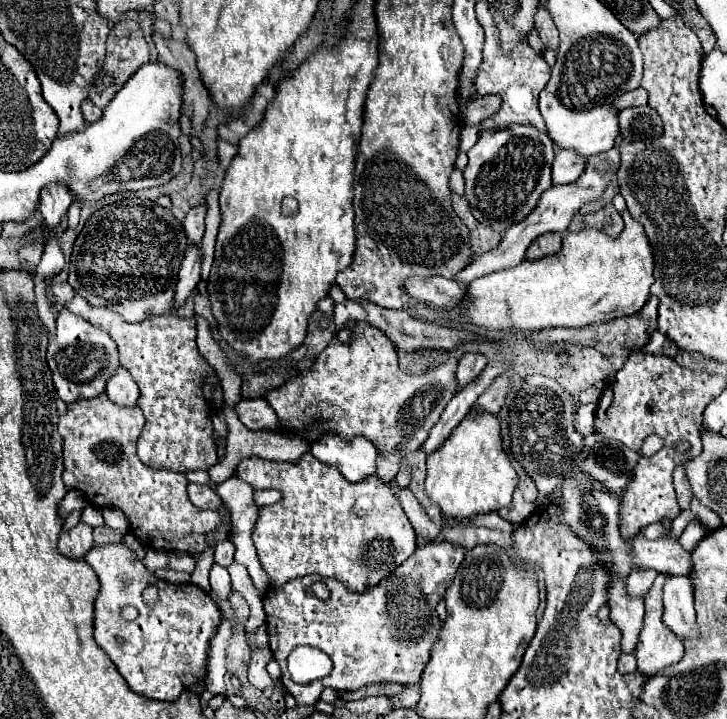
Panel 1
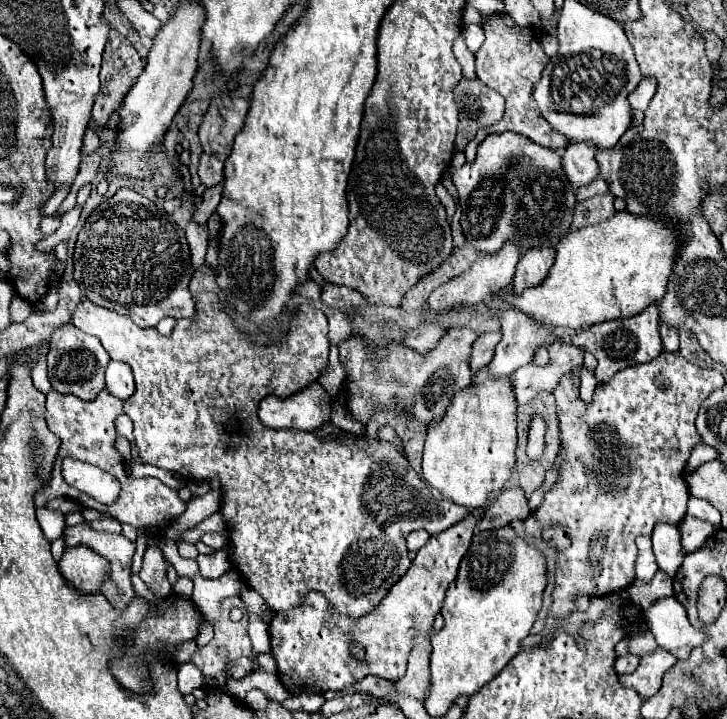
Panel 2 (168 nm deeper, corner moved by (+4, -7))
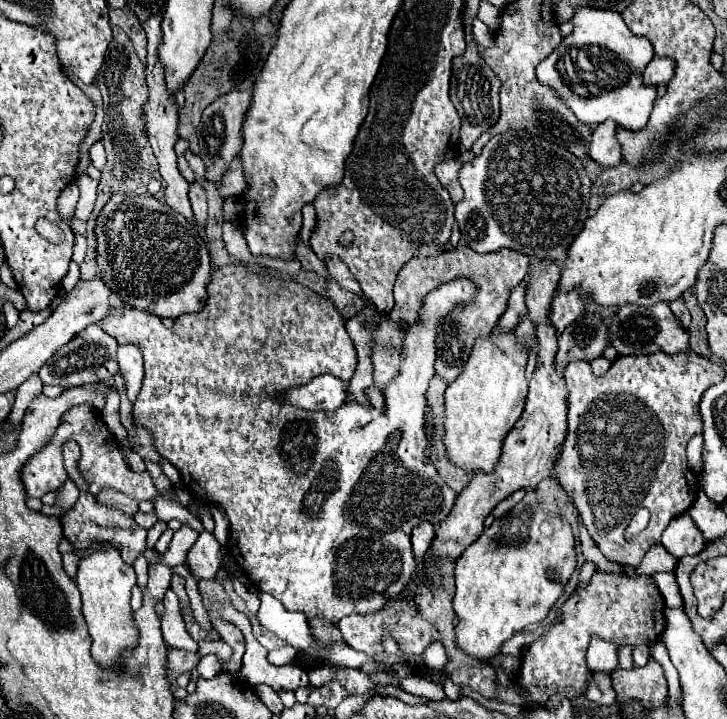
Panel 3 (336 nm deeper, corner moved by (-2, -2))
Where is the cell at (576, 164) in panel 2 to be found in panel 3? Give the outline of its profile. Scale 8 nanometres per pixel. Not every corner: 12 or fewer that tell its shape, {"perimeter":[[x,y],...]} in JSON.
{"perimeter":[[616,123],[592,131],[588,157],[602,167],[622,161]]}

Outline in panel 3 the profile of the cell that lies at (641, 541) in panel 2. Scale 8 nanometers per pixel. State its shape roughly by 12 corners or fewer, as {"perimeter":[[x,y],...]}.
{"perimeter":[[656,573],[658,591],[668,607],[682,605],[674,573]]}

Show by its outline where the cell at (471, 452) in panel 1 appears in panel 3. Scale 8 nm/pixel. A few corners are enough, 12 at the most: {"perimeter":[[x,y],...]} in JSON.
{"perimeter":[[476,341],[444,395],[444,447],[492,473],[524,409],[528,351]]}

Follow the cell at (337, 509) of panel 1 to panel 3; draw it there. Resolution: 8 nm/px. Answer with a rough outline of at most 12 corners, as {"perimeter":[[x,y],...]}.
{"perimeter":[[244,265],[144,355],[134,421],[288,611],[376,613],[458,497],[424,455],[424,297],[386,413],[280,405],[356,351]]}

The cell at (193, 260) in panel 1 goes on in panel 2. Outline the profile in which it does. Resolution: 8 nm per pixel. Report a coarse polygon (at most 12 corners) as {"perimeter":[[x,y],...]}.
{"perimeter":[[190,220],[186,238],[192,266],[200,268],[206,256],[206,228]]}

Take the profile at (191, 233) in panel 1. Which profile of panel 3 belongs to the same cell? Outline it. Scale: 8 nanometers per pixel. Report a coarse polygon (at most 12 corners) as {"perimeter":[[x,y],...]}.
{"perimeter":[[236,157],[224,173],[218,193],[222,199],[246,189],[242,163]]}

